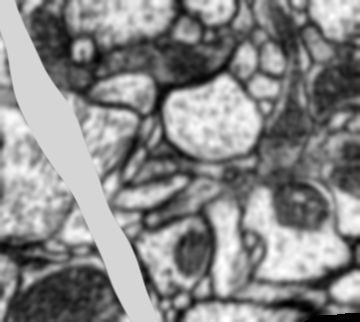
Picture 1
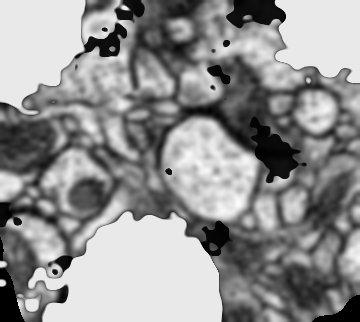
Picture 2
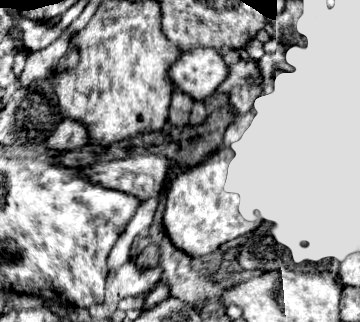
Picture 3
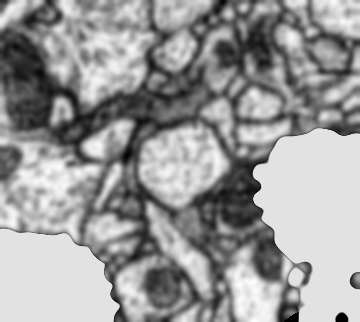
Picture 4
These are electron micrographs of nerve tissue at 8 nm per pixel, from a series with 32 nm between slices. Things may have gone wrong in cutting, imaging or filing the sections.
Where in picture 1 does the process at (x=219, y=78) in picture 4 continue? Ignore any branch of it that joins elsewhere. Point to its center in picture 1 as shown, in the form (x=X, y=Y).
(x=244, y=20)

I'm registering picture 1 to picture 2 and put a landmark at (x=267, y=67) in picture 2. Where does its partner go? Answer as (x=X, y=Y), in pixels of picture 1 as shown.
(x=133, y=25)

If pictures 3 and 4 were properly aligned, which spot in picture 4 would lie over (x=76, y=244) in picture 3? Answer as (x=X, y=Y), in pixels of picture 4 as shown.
(x=52, y=203)

